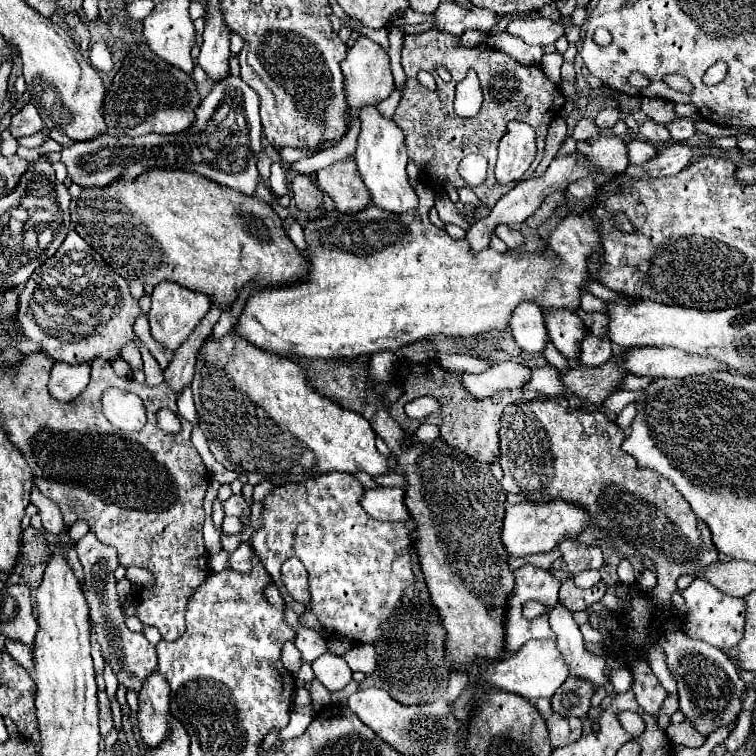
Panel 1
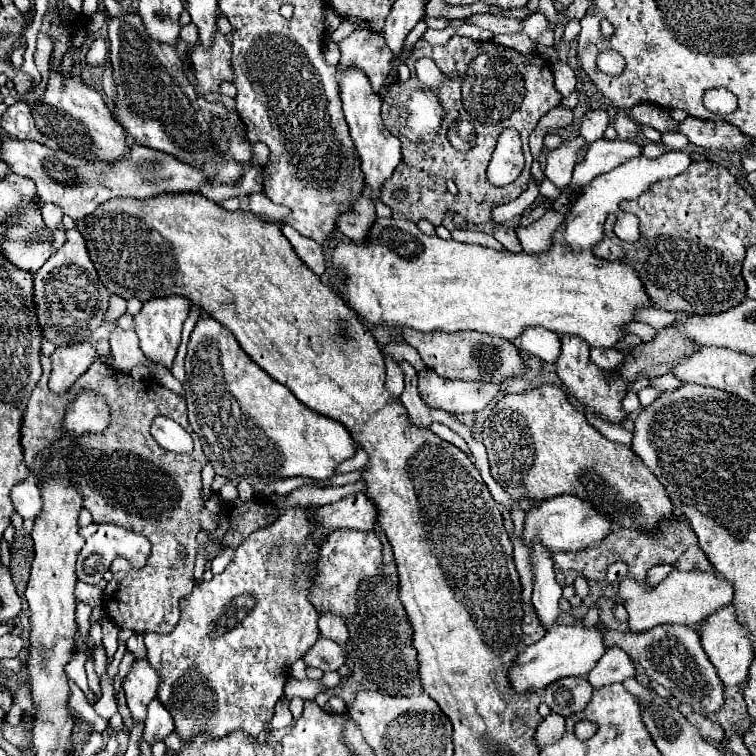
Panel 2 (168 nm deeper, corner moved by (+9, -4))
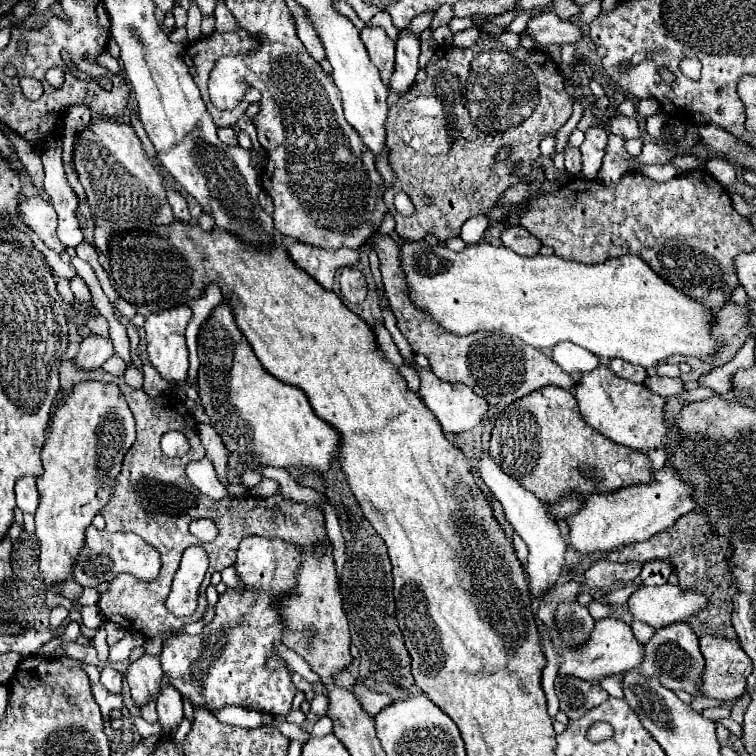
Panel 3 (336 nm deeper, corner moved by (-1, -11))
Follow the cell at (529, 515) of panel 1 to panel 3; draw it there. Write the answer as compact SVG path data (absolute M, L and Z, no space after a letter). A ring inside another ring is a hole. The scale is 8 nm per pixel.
M670 466L656 472L654 476L656 478L650 484L628 486L606 496L588 496L584 500L584 506L566 518L568 546L580 554L610 552L626 544L648 540L656 532L672 526L682 514L696 508L696 502L692 500L692 486L684 484Z

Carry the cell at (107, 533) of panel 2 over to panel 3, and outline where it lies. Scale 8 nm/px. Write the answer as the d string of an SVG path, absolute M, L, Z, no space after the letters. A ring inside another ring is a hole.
M88 526L86 530L86 546L82 554L78 556L74 564L74 580L82 586L92 586L96 588L102 582L114 580L118 574L132 574L140 582L150 582L156 580L160 572L160 556L154 552L150 544L146 544L140 536L132 532L106 532L106 530L96 530L94 526Z

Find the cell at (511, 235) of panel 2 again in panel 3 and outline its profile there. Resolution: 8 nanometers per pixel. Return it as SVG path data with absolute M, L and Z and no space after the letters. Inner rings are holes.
M512 226L506 228L500 236L502 244L510 250L514 250L520 256L536 256L540 250L540 240L536 240L532 234L528 234L528 230L524 226Z

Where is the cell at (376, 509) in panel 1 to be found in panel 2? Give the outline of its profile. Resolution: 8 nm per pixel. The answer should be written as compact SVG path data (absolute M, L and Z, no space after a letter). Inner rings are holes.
M364 493L350 495L324 507L314 507L312 511L306 511L306 507L290 507L272 525L252 531L234 551L234 559L220 575L214 575L212 581L204 581L200 587L194 587L190 597L182 601L182 617L172 633L144 635L148 651L146 657L160 675L158 699L166 709L170 709L182 741L190 741L198 731L222 737L234 729L244 729L256 737L264 729L264 723L274 715L276 701L284 695L288 667L302 659L320 637L318 613L308 599L308 589L316 573L318 545L322 545L332 531L370 531L374 523L376 509ZM312 519L316 521L314 533L310 527Z

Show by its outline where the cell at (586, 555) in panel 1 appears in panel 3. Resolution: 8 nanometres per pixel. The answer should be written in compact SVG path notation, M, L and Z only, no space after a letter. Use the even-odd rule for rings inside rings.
M592 600L592 602L588 604L588 610L590 610L590 614L592 614L594 620L602 620L602 618L610 616L614 608L608 606L608 604L602 604L602 602L598 602L598 600Z

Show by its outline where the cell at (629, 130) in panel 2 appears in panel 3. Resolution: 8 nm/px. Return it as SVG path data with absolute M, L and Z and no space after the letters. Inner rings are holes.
M614 116L614 118L610 118L610 132L622 136L624 140L640 138L636 118L628 118L628 116Z

